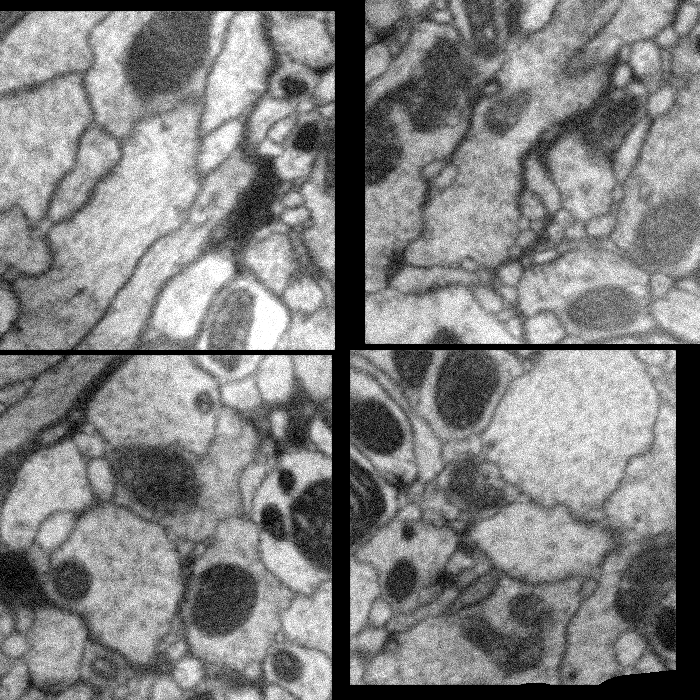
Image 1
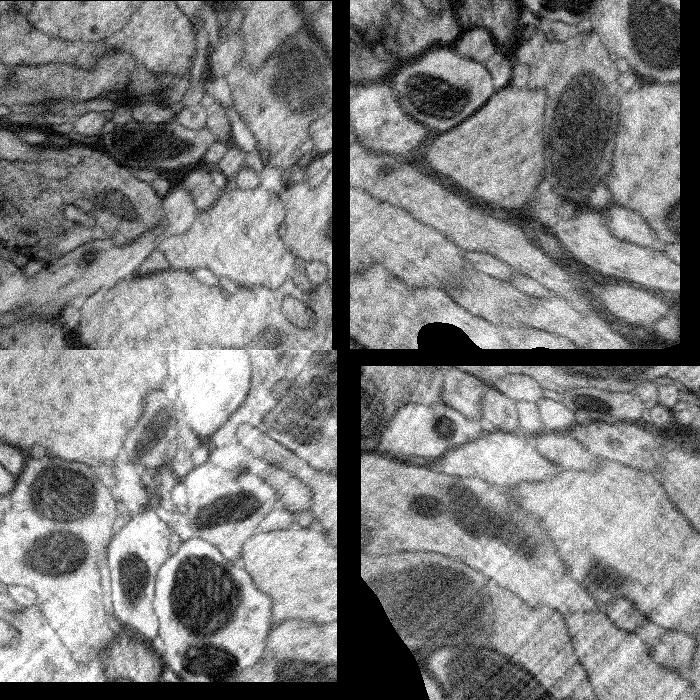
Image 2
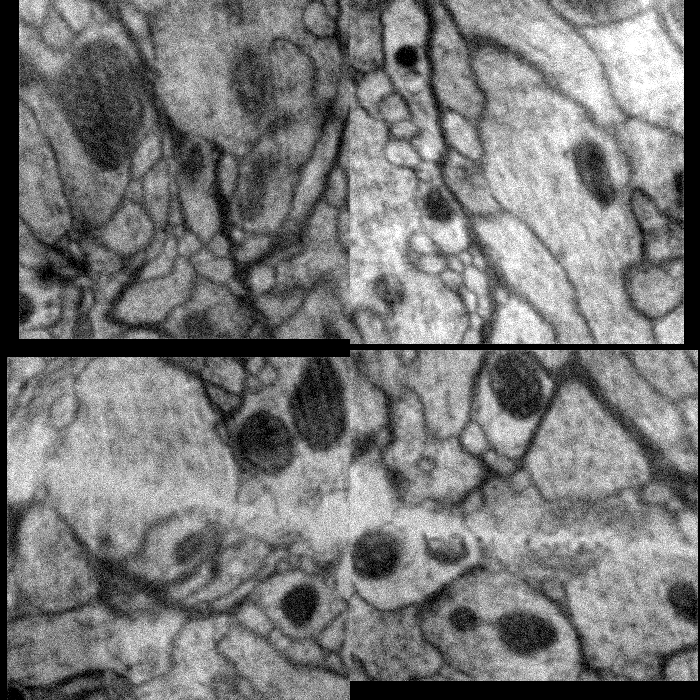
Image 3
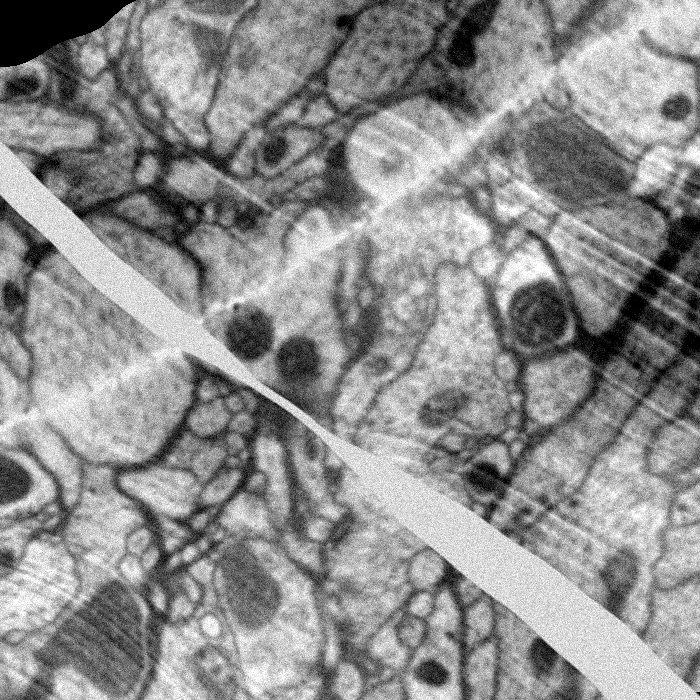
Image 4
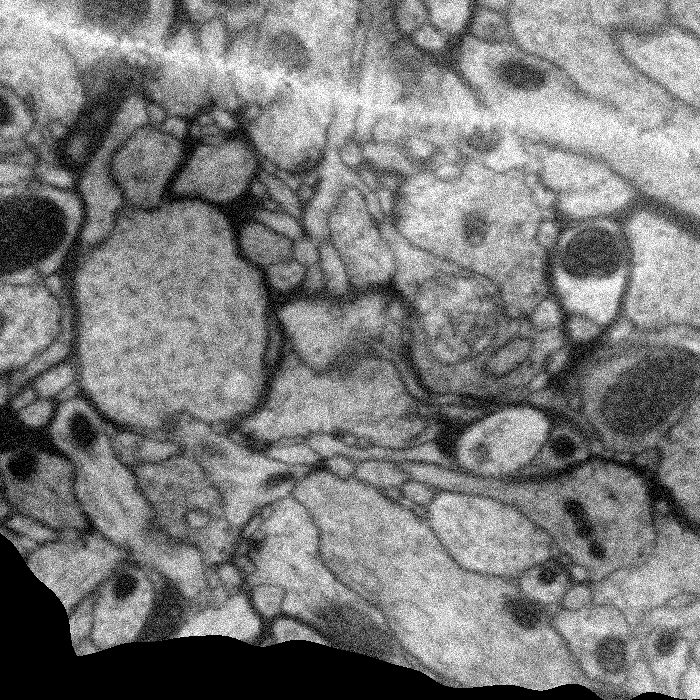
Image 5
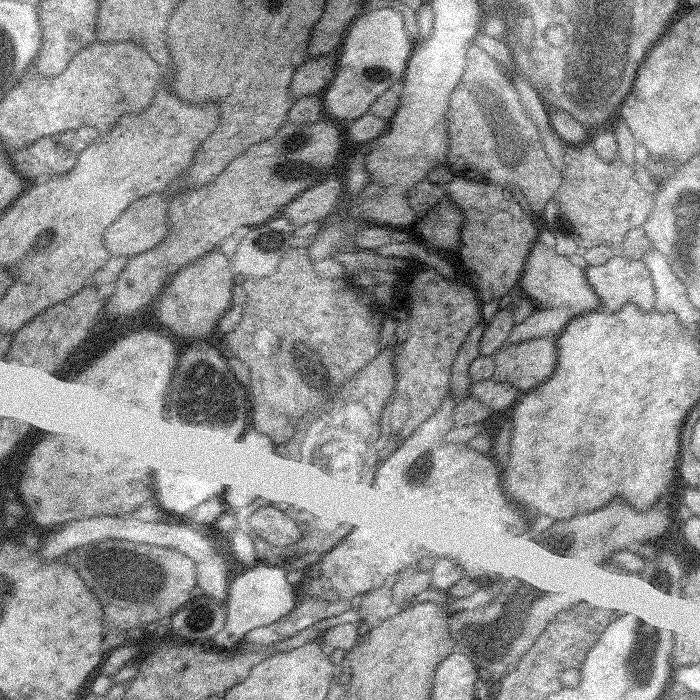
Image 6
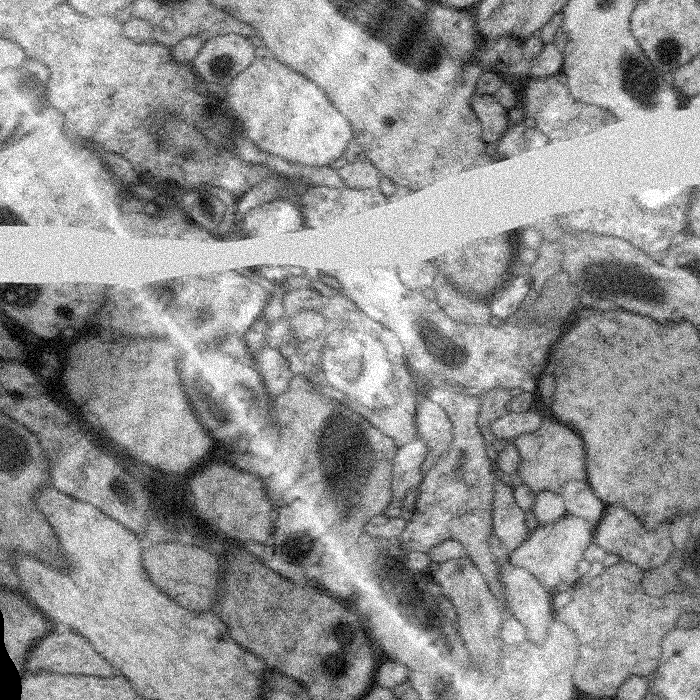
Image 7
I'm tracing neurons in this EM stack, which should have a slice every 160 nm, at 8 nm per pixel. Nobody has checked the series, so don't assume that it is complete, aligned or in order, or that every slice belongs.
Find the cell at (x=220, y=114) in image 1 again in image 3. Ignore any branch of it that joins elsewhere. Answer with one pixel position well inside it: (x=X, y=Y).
(x=454, y=90)

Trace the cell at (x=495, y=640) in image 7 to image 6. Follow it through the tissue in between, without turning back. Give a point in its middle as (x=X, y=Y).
(x=441, y=230)

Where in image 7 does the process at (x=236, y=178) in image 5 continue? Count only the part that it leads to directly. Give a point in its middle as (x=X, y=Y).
(x=552, y=550)

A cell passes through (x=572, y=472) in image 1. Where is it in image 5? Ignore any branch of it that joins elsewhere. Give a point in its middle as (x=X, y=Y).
(x=169, y=325)

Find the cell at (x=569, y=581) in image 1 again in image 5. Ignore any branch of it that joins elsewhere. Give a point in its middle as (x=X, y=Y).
(x=318, y=600)

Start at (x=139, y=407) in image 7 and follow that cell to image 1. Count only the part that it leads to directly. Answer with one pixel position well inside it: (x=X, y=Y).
(x=154, y=399)

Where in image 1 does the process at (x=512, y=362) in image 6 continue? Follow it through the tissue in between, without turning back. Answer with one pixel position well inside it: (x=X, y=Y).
(x=543, y=331)

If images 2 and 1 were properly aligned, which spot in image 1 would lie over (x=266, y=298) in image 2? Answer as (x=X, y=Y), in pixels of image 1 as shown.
(x=425, y=214)

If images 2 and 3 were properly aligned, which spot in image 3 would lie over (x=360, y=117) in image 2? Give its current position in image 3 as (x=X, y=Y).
(x=535, y=325)

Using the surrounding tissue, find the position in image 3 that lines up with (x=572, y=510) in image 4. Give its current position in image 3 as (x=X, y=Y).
(x=523, y=198)

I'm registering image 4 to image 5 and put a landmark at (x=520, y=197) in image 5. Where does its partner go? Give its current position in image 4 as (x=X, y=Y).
(x=492, y=400)

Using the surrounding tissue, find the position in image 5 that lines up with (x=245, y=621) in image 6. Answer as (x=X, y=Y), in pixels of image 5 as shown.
(x=524, y=459)

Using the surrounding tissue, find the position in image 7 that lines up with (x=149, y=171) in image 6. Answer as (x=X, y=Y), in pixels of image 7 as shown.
(x=170, y=632)

